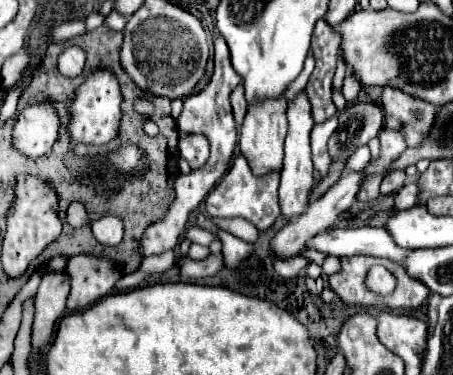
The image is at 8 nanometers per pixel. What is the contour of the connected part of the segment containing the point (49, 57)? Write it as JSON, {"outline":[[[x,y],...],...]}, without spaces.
{"outline":[[[65,42],[49,46],[41,64],[31,70],[31,84],[21,94],[19,106],[21,104],[27,106],[27,104],[37,104],[37,102],[39,104],[51,102],[55,112],[63,120],[65,110],[69,106],[69,100],[73,98],[73,92],[81,82],[81,78],[65,78],[63,74],[59,74],[57,56],[61,54],[63,48],[65,48]]]}

